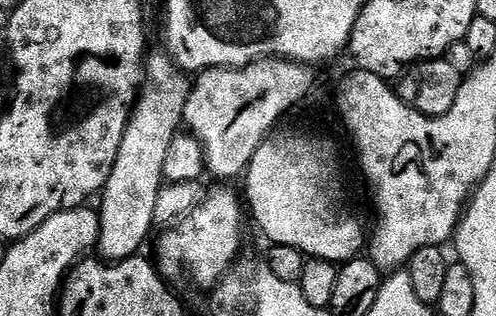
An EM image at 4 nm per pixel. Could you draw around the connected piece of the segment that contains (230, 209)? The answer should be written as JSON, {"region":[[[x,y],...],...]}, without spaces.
{"region":[[[219,186],[211,193],[204,195],[198,205],[186,213],[178,221],[176,228],[171,228],[159,240],[159,260],[157,267],[164,277],[179,276],[182,272],[188,272],[199,284],[214,286],[231,271],[233,265],[240,259],[239,243],[243,240],[243,216],[245,220],[245,204],[231,186]]]}

